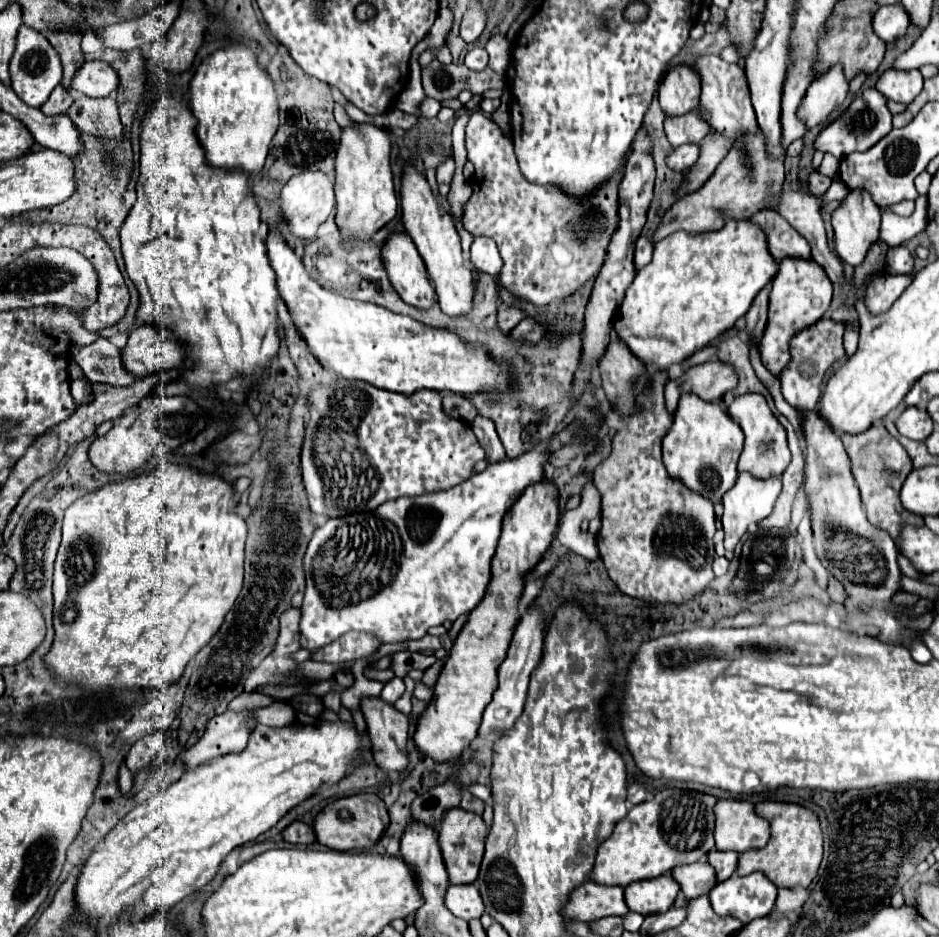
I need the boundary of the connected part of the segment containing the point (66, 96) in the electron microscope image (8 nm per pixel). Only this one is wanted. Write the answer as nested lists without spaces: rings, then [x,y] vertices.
[[[58,85],[54,91],[52,91],[52,95],[48,97],[48,101],[40,107],[42,109],[42,113],[46,113],[46,115],[60,115],[60,113],[66,113],[68,111],[68,107],[72,105],[72,95],[70,95],[70,91],[68,89],[64,89],[62,85]]]

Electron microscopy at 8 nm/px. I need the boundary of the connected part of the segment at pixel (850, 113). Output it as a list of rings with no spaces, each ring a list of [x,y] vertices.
[[[872,87],[858,93],[850,103],[850,107],[818,133],[814,141],[814,149],[822,153],[830,153],[834,157],[846,157],[848,153],[870,149],[874,143],[878,143],[878,139],[882,139],[890,131],[892,131],[892,115],[886,107],[886,97]]]

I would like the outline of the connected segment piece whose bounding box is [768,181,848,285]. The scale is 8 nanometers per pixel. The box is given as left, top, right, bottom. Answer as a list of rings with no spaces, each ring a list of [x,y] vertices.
[[[834,181],[832,187],[826,191],[826,195],[822,195],[822,199],[816,199],[808,193],[800,193],[800,191],[782,191],[778,195],[776,201],[772,201],[768,207],[770,209],[776,209],[812,247],[812,255],[814,255],[814,261],[826,271],[826,275],[830,277],[832,283],[840,283],[840,285],[846,285],[846,279],[844,279],[844,273],[842,273],[842,265],[838,261],[838,257],[830,251],[828,247],[828,241],[826,241],[826,231],[824,231],[824,223],[822,223],[822,217],[820,217],[820,207],[824,201],[830,201],[830,199],[838,199],[842,201],[842,197],[846,197],[848,189],[846,185],[842,185],[842,181]]]

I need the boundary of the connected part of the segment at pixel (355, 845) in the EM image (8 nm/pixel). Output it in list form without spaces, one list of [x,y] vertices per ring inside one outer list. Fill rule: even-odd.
[[[356,793],[328,803],[314,819],[314,833],[320,845],[336,851],[364,851],[370,849],[388,827],[388,811],[384,801],[374,793]]]

